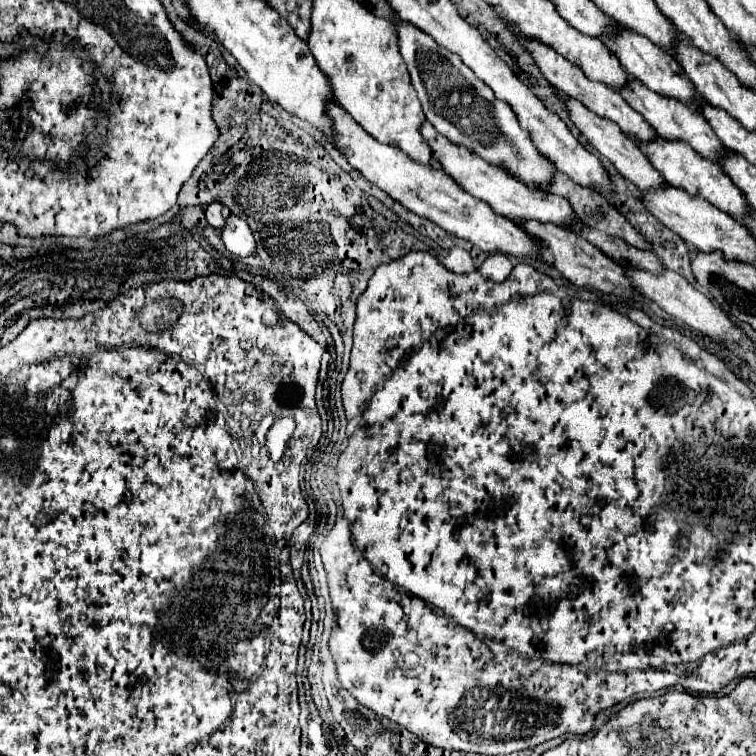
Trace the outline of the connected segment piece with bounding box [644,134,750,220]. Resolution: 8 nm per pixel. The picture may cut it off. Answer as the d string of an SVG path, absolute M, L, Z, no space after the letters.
M656 134L654 140L644 144L644 154L650 160L650 164L664 176L664 180L670 186L684 188L686 192L708 200L710 204L714 204L716 208L720 208L722 212L730 214L736 220L742 220L742 216L750 214L750 208L748 208L748 202L744 200L744 194L740 194L740 190L722 172L722 168L716 162L704 160L700 154L696 154L690 148L690 144L684 144L682 140L666 140L666 138Z

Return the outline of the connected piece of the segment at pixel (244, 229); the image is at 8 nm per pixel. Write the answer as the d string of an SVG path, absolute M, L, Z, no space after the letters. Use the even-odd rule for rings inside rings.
M230 214L224 228L222 228L222 242L226 250L230 250L238 258L246 258L256 252L254 236L246 224L246 220L238 218L236 214Z

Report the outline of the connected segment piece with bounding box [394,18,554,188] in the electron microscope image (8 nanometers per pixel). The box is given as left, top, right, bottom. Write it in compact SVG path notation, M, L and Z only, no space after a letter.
M396 18L394 26L398 32L402 58L412 76L412 86L416 88L424 116L432 122L432 126L454 144L462 144L490 164L510 172L522 184L530 188L548 184L554 172L554 164L536 152L536 146L518 126L512 110L504 102L496 100L492 90L476 80L474 72L464 66L458 56L452 56L448 50L436 46L428 34L412 28L400 18Z

